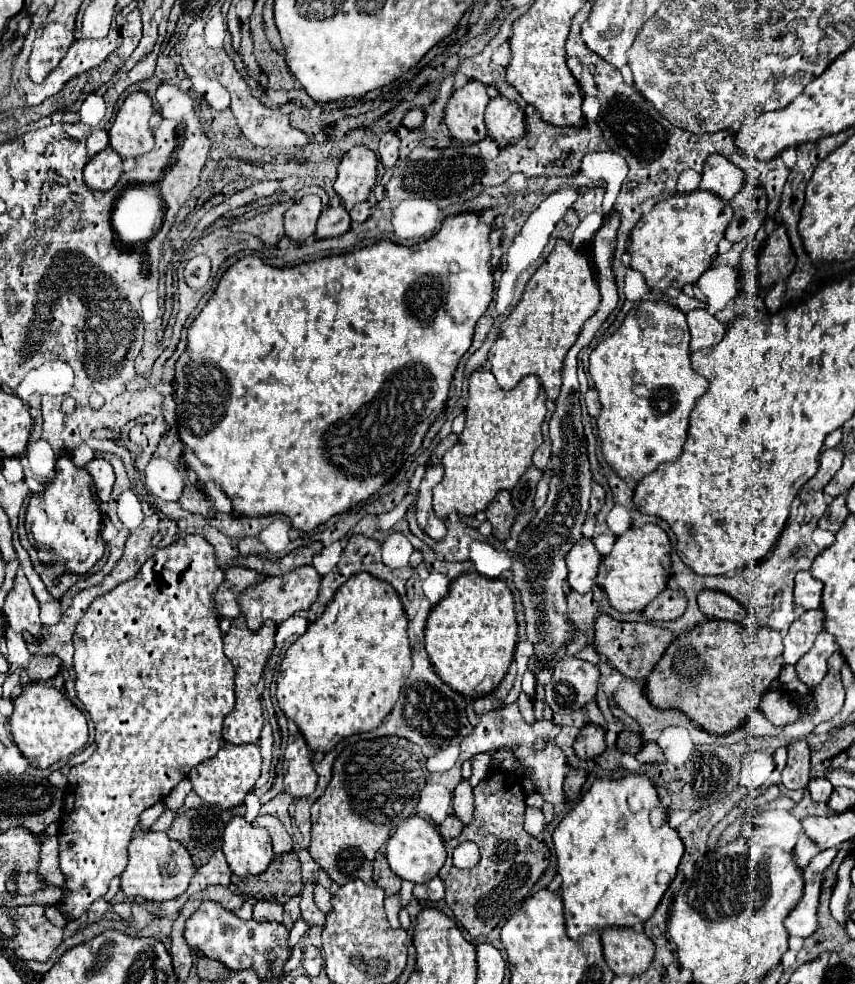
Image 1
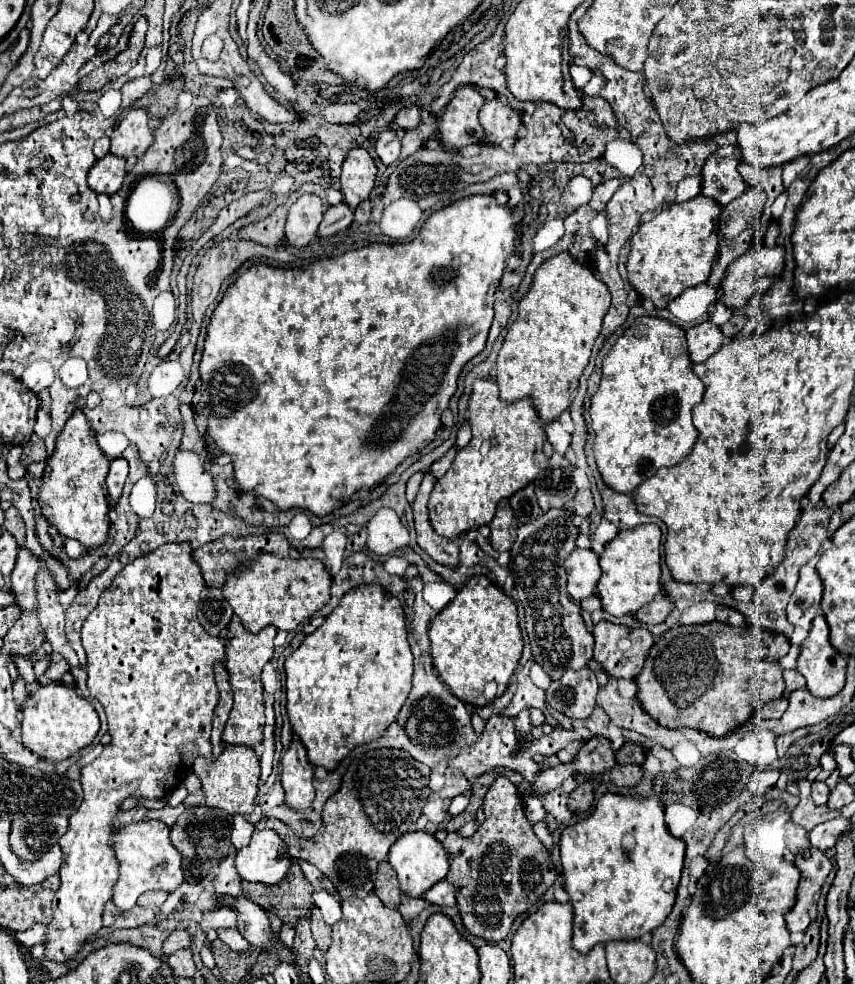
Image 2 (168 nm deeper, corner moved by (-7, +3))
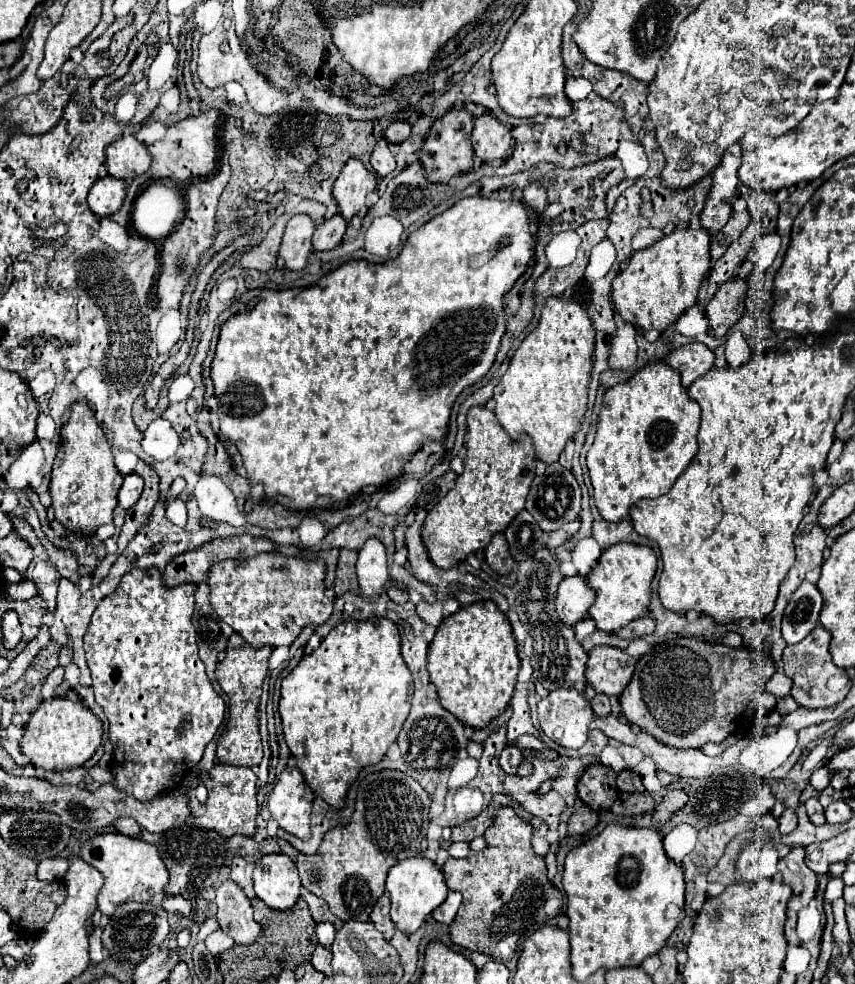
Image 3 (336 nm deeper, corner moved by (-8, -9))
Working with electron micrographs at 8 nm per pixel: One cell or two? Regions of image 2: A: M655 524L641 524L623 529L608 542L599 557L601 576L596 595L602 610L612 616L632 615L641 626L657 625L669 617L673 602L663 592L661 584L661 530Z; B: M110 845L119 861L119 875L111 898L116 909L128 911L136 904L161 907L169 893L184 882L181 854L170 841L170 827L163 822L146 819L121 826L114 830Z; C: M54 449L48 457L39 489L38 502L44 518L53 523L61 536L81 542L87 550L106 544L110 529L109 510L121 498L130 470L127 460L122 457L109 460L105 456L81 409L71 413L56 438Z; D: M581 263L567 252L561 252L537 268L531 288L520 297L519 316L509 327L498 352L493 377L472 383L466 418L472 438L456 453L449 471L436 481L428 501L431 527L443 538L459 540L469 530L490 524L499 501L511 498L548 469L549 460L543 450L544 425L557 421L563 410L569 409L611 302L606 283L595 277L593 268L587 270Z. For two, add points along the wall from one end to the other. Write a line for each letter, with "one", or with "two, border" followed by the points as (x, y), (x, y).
A: two, border (663, 592), (647, 603), (631, 614)
B: two, border (168, 893), (163, 890), (149, 890), (144, 892), (137, 899), (136, 903)
C: two, border (110, 460), (105, 479), (105, 489), (111, 504)
D: two, border (493, 377), (499, 396), (504, 401), (514, 402), (527, 398), (544, 424)

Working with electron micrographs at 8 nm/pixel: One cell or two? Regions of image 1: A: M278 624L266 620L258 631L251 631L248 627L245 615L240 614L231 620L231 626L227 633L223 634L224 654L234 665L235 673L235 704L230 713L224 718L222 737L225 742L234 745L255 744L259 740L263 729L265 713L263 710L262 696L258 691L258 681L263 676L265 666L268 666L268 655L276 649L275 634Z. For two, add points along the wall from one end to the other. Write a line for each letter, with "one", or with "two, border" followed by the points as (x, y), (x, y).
A: one

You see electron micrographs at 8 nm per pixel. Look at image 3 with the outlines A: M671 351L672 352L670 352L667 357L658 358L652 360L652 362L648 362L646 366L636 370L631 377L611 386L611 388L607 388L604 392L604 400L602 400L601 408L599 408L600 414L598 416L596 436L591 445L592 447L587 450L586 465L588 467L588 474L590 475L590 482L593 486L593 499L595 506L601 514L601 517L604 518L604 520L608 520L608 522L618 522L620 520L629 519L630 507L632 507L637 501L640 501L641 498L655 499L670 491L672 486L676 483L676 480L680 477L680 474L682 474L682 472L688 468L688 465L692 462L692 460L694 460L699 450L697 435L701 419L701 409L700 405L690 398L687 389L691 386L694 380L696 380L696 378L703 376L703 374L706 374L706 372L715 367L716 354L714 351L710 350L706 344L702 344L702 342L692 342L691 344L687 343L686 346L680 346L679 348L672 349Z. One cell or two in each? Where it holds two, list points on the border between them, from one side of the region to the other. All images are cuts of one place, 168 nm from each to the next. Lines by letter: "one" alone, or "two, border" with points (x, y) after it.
A: two, border (665, 357), (679, 374), (680, 382), (687, 388)

